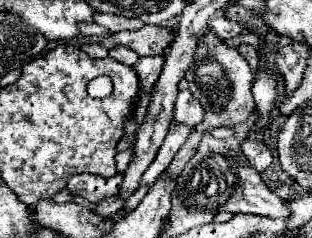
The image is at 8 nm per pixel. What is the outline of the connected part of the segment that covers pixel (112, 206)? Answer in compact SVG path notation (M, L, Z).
M112 196L112 198L100 200L96 206L92 206L92 212L96 212L96 214L106 218L106 216L112 216L114 212L118 212L122 206L124 206L124 202L118 196Z

